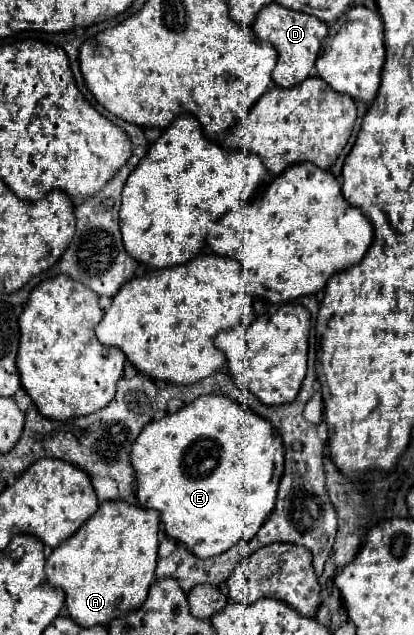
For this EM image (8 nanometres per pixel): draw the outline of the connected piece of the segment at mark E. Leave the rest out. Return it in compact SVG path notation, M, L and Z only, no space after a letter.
M221 394L199 396L175 414L149 422L137 436L131 450L139 504L143 508L157 510L161 514L161 522L165 524L167 536L183 542L199 558L211 558L227 552L243 538L249 524L245 516L261 512L261 504L255 498L265 498L265 518L271 514L283 474L283 458L285 448L281 434L273 430L273 424Z

